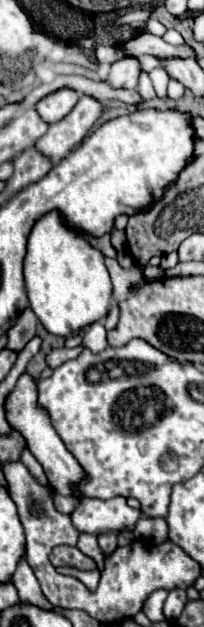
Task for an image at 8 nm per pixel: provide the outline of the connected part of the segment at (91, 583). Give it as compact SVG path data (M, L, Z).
M60 568L60 572L64 574L70 574L70 576L76 576L80 582L84 582L84 586L88 590L94 590L98 586L98 580L100 580L100 572L98 570L92 570L92 572L80 572L76 568Z

